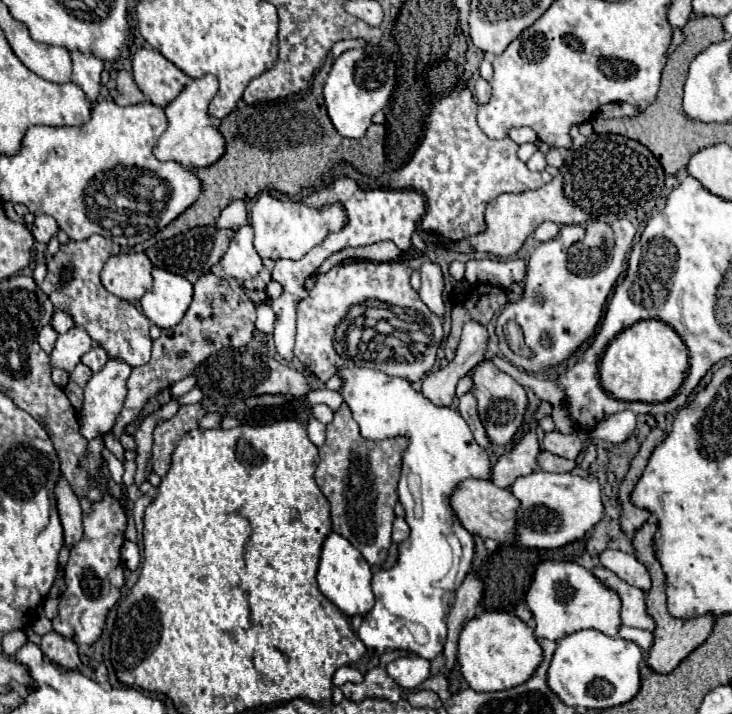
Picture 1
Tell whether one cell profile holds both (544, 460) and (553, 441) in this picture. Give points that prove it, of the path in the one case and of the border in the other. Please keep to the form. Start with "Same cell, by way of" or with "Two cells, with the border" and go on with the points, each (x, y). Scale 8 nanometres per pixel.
Two cells, with the border (542, 450), (576, 461)

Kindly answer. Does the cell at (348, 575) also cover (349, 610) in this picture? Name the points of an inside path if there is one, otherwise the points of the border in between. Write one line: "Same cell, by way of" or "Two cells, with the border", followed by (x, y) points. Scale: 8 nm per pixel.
Same cell, by way of (347, 593)

